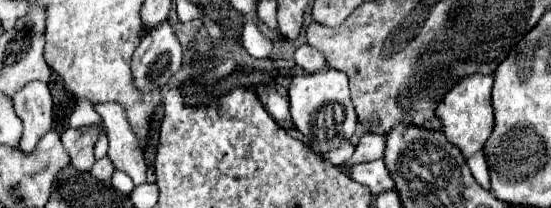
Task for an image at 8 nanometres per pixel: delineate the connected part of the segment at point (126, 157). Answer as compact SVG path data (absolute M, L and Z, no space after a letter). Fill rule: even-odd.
M118 102L108 104L94 104L94 110L104 118L106 134L112 140L108 156L114 162L116 170L126 172L134 184L146 182L146 158L144 150L128 122L128 116Z

